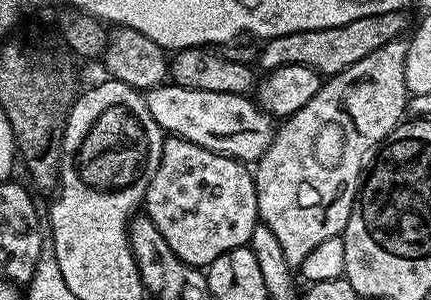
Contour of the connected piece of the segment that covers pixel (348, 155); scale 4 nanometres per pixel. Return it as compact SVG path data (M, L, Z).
M401 37L388 41L379 47L379 51L363 55L359 63L351 63L351 67L322 80L313 98L276 126L273 141L256 160L252 175L257 192L257 216L260 224L271 227L291 267L299 267L303 259L319 247L319 243L344 234L367 162L390 131L406 116L407 98L410 96L405 85L407 47L408 42Z

